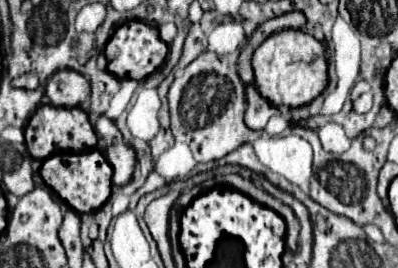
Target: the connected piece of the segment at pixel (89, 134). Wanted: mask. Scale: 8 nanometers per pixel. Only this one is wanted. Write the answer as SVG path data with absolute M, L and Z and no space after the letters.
M45 104L41 106L29 120L27 128L25 128L25 142L29 148L29 154L37 160L45 160L53 154L59 154L63 150L69 152L89 152L97 146L97 134L89 122L89 116L85 110L81 108L59 108L59 106L51 106Z

